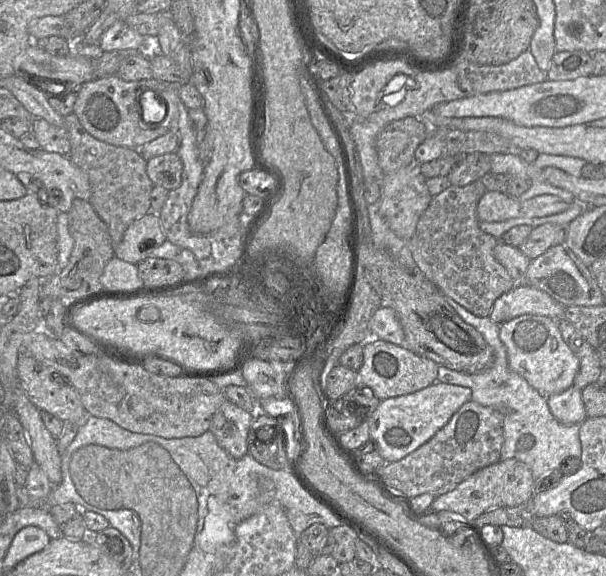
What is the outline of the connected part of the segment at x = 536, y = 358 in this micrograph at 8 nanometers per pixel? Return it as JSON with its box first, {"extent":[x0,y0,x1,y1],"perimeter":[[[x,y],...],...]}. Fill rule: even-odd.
{"extent":[499,315,579,396],"perimeter":[[[521,315],[500,325],[499,338],[506,347],[510,369],[544,396],[561,393],[573,386],[579,360],[563,340],[555,319]]]}

